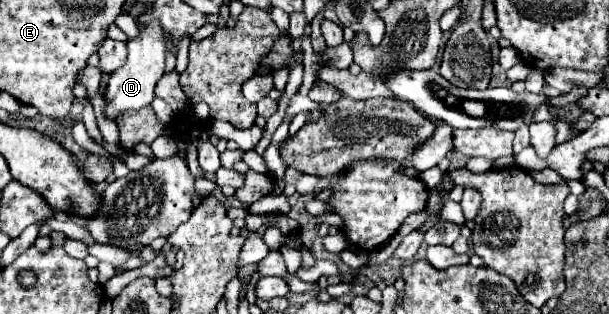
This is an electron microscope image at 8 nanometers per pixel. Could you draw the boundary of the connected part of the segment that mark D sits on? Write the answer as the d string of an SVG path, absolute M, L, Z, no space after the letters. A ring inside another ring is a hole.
M151 20L145 26L139 26L139 34L127 42L127 50L129 54L125 64L111 74L105 88L105 112L111 120L115 120L123 110L139 110L143 106L149 106L155 98L153 88L165 72L165 40L159 20Z

